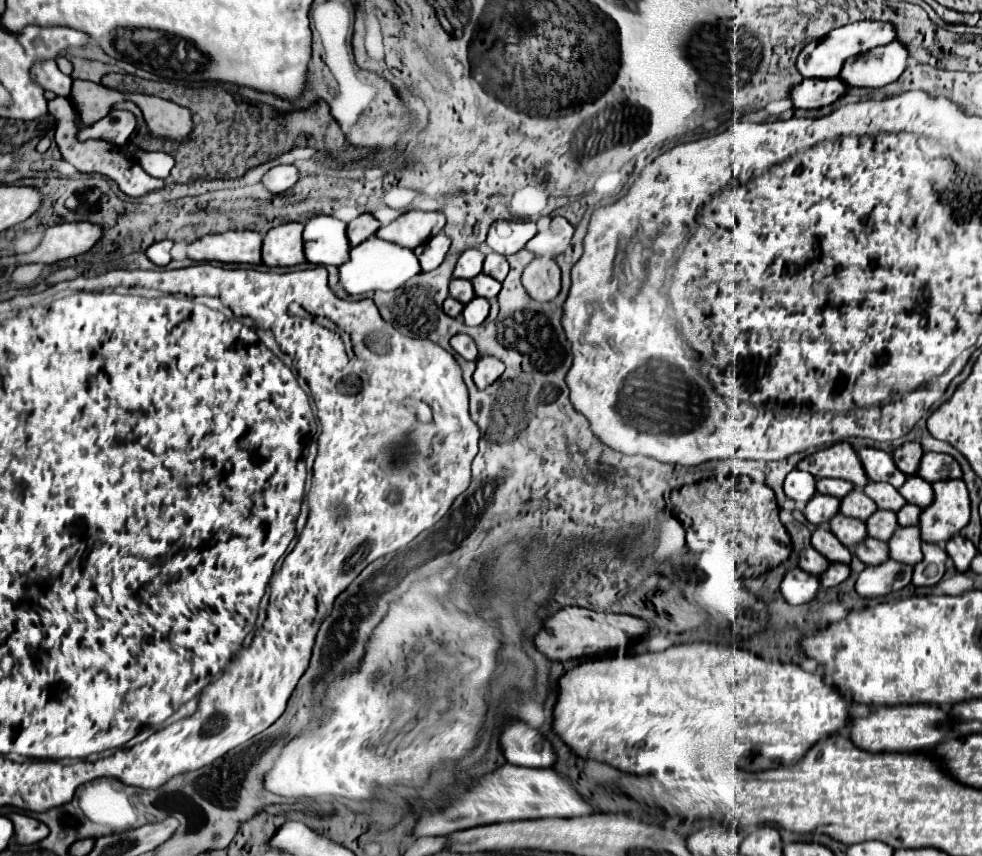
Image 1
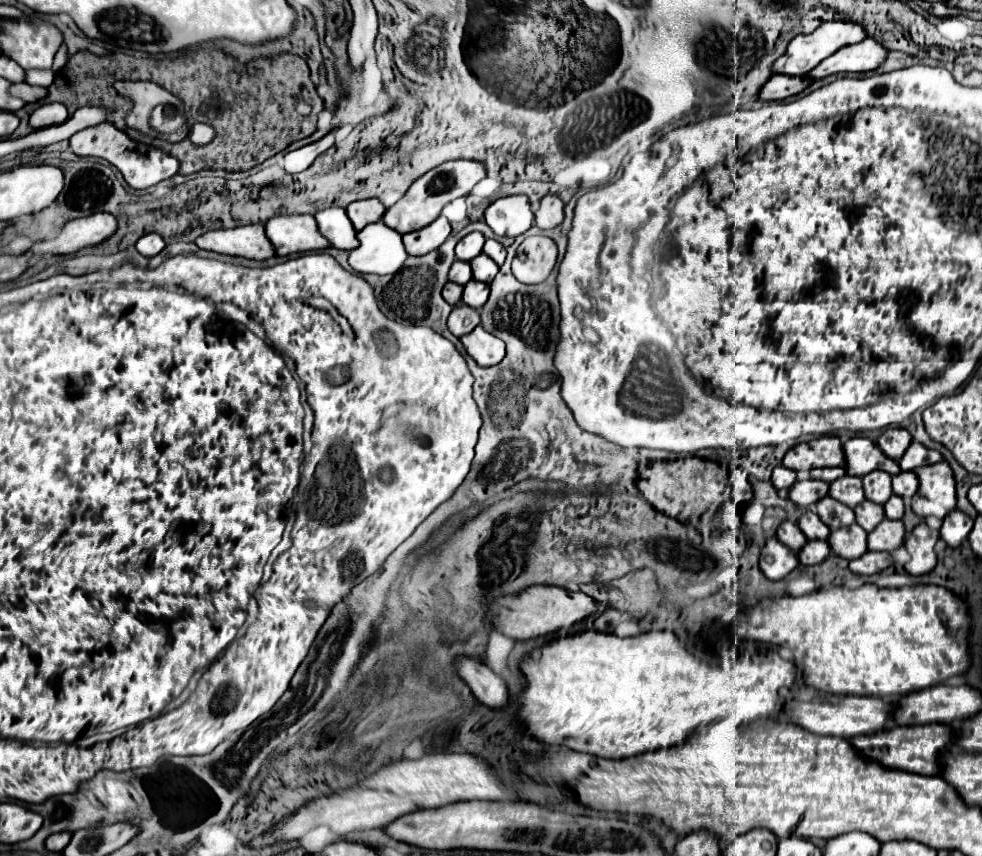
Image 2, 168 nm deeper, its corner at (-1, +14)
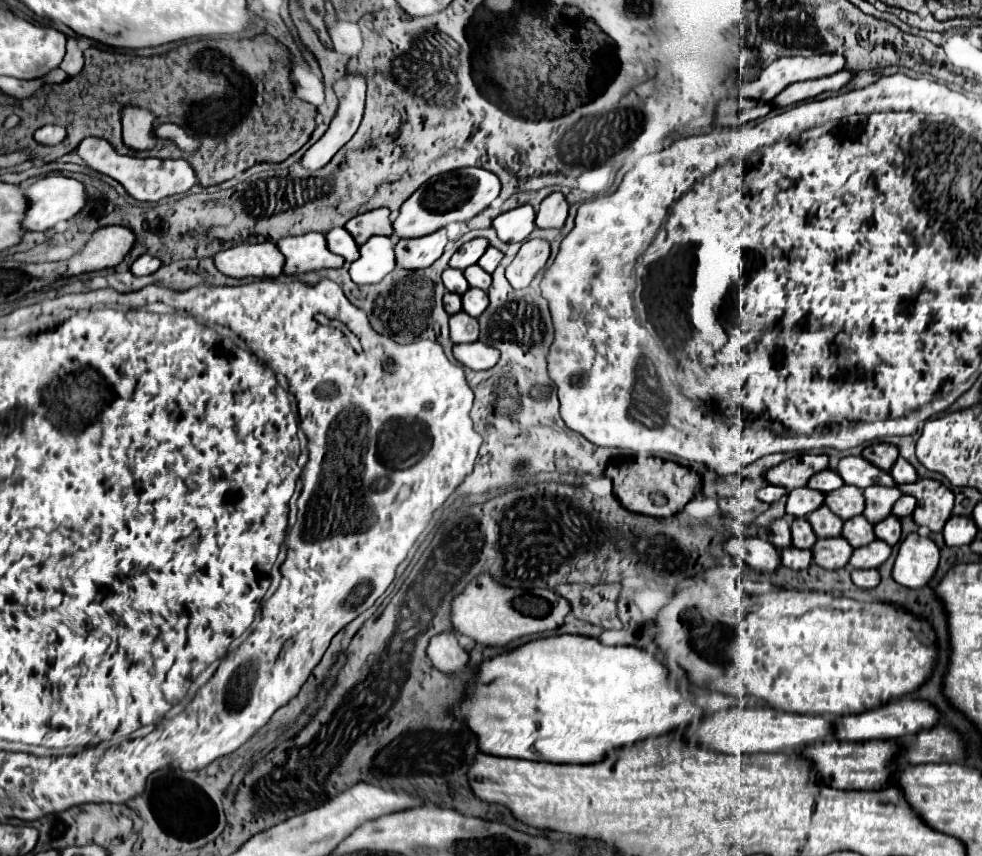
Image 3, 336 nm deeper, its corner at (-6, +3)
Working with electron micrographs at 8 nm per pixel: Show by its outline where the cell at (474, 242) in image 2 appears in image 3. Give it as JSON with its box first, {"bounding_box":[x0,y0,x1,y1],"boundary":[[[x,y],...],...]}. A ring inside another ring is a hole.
{"bounding_box":[448,237,488,269],"boundary":[[[482,237],[472,239],[472,241],[464,243],[464,245],[452,255],[452,259],[450,259],[448,265],[454,267],[454,269],[470,267],[470,265],[474,265],[474,263],[484,255],[486,247],[488,247],[488,239],[482,239]]]}

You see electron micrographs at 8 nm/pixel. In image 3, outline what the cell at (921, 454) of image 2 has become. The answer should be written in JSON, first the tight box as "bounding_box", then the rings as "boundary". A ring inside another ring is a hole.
{"bounding_box":[890,457,918,485],"boundary":[[[898,457],[898,459],[896,459],[896,463],[894,463],[892,469],[890,469],[890,475],[892,475],[892,479],[894,479],[898,485],[914,483],[914,481],[918,479],[914,467],[912,467],[904,457]]]}

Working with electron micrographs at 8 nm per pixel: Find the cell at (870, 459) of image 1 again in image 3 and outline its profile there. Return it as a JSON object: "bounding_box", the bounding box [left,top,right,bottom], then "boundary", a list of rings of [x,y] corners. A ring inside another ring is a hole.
{"bounding_box":[838,457,894,489],"boundary":[[[844,457],[840,459],[838,465],[838,475],[842,477],[842,481],[846,485],[854,485],[860,489],[866,489],[870,485],[886,485],[886,487],[894,487],[894,479],[890,479],[890,475],[878,467],[874,467],[872,463],[868,463],[862,457]]]}

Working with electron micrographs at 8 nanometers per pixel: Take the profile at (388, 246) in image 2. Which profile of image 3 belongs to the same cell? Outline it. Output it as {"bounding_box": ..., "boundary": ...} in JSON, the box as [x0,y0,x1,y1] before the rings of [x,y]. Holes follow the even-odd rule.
{"bounding_box":[350,237,396,285],"boundary":[[[372,237],[360,247],[360,257],[350,263],[350,279],[358,285],[378,283],[396,269],[394,263],[394,239],[392,237]]]}

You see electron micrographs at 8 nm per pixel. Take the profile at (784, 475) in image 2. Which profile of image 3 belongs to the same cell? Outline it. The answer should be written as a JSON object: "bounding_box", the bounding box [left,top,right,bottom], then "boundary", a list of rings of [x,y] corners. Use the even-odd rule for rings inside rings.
{"bounding_box":[756,485,786,503],"boundary":[[[766,485],[764,489],[756,491],[756,497],[758,497],[760,501],[764,501],[764,503],[774,503],[774,501],[778,501],[778,499],[784,497],[784,495],[786,495],[786,489],[776,487],[776,485]]]}

